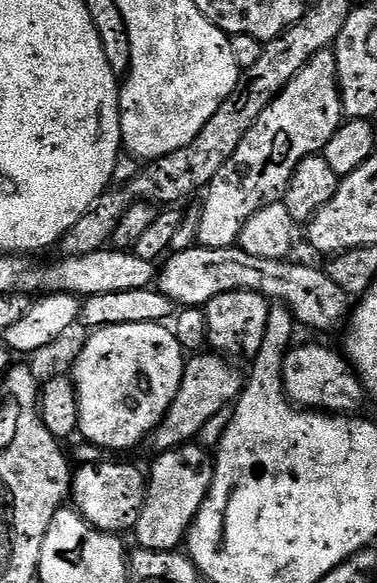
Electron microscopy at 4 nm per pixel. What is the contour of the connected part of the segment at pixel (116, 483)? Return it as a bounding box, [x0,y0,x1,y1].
[72,459,148,535]

